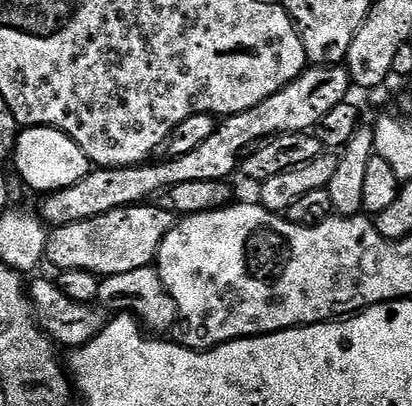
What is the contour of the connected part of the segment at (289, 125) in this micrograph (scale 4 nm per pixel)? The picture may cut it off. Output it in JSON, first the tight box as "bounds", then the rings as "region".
{"bounds":[39,65,351,228],"region":[[[344,65],[307,68],[295,81],[275,92],[275,96],[267,96],[263,104],[255,104],[255,108],[247,108],[247,112],[222,117],[208,140],[203,140],[203,144],[199,144],[199,148],[193,148],[191,152],[166,157],[166,162],[155,160],[140,166],[93,168],[73,187],[46,193],[39,218],[49,228],[66,226],[79,220],[103,216],[124,206],[148,203],[169,191],[175,184],[192,184],[198,180],[224,182],[232,179],[232,174],[238,173],[243,159],[254,147],[279,134],[312,131],[319,120],[323,120],[323,116],[327,116],[327,112],[335,108],[335,104],[350,97],[349,90],[351,91],[351,83]]]}

